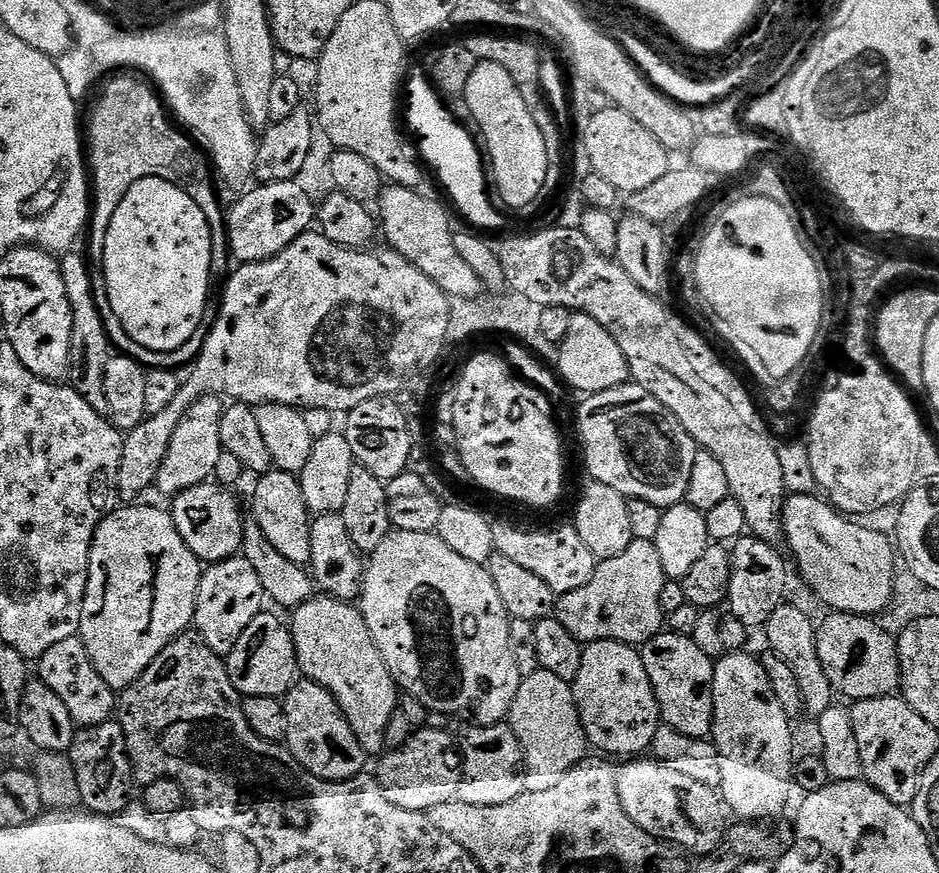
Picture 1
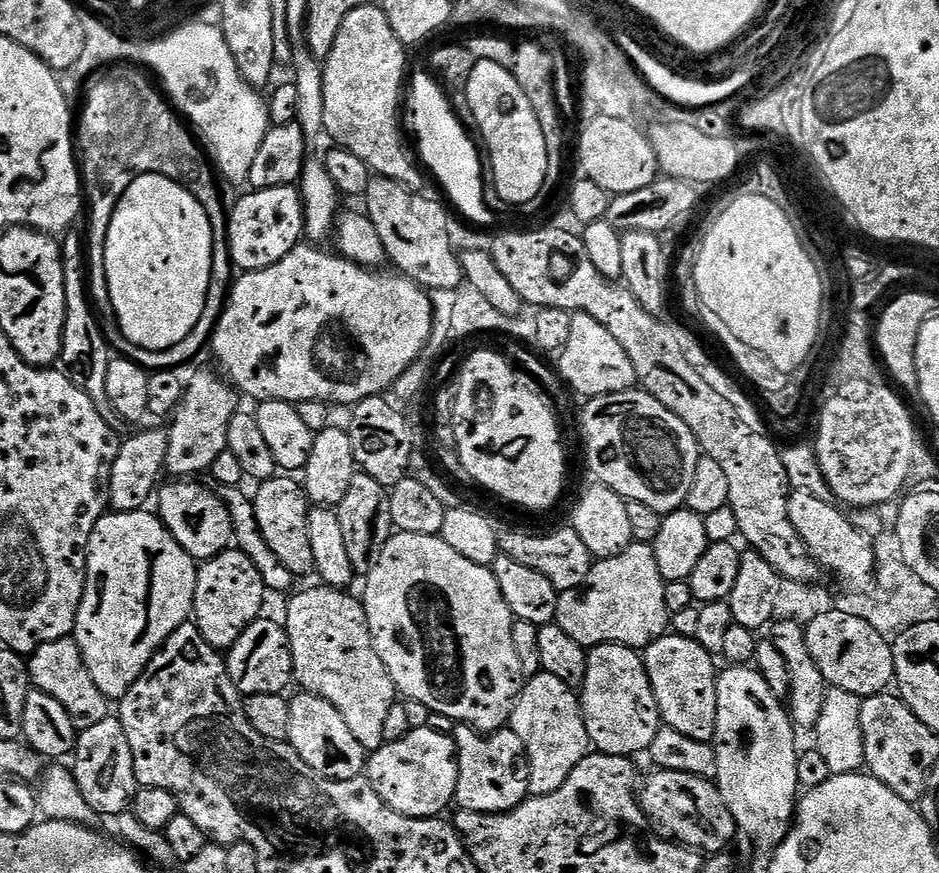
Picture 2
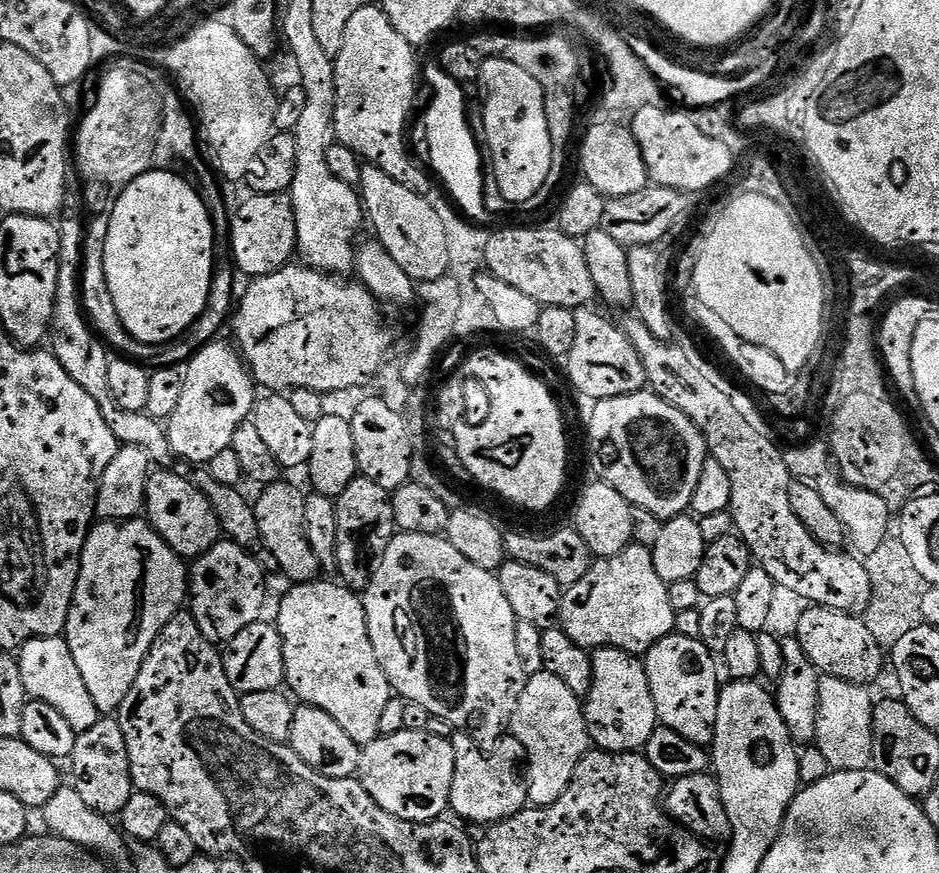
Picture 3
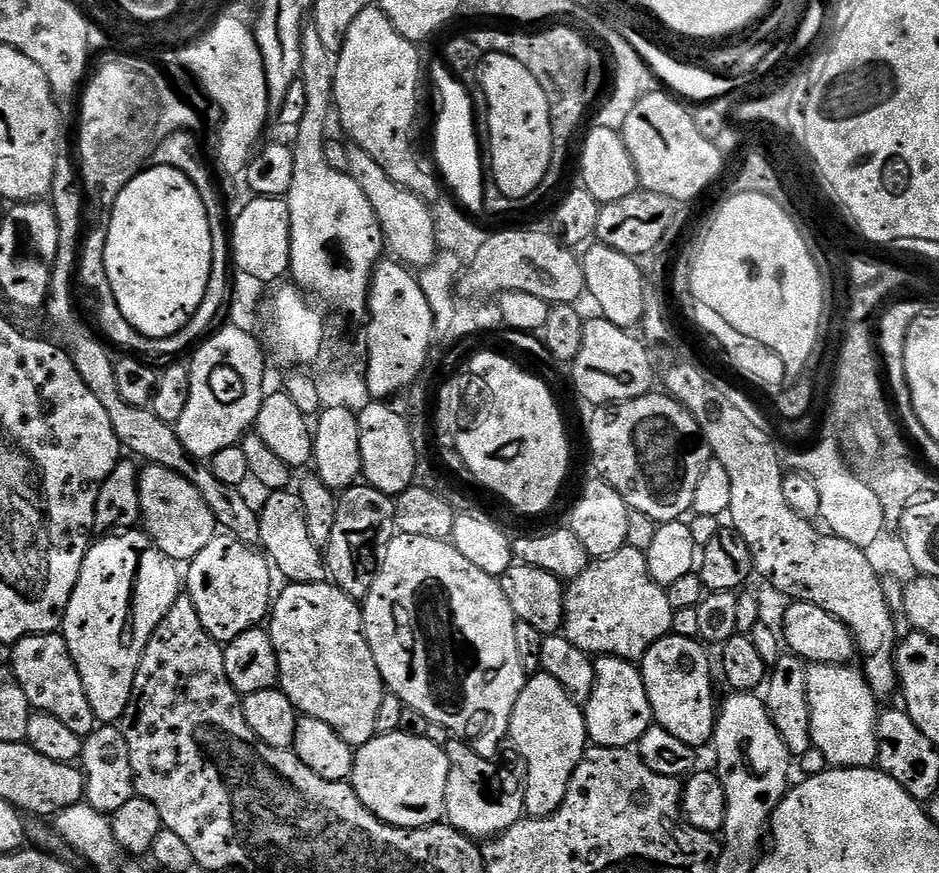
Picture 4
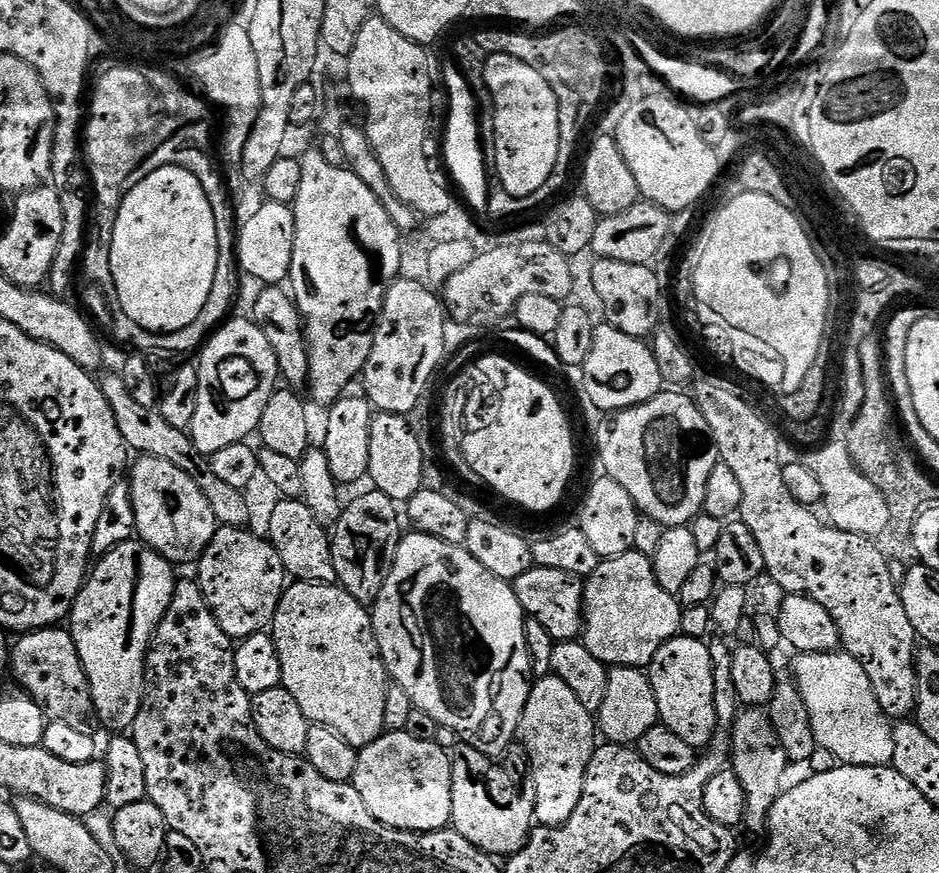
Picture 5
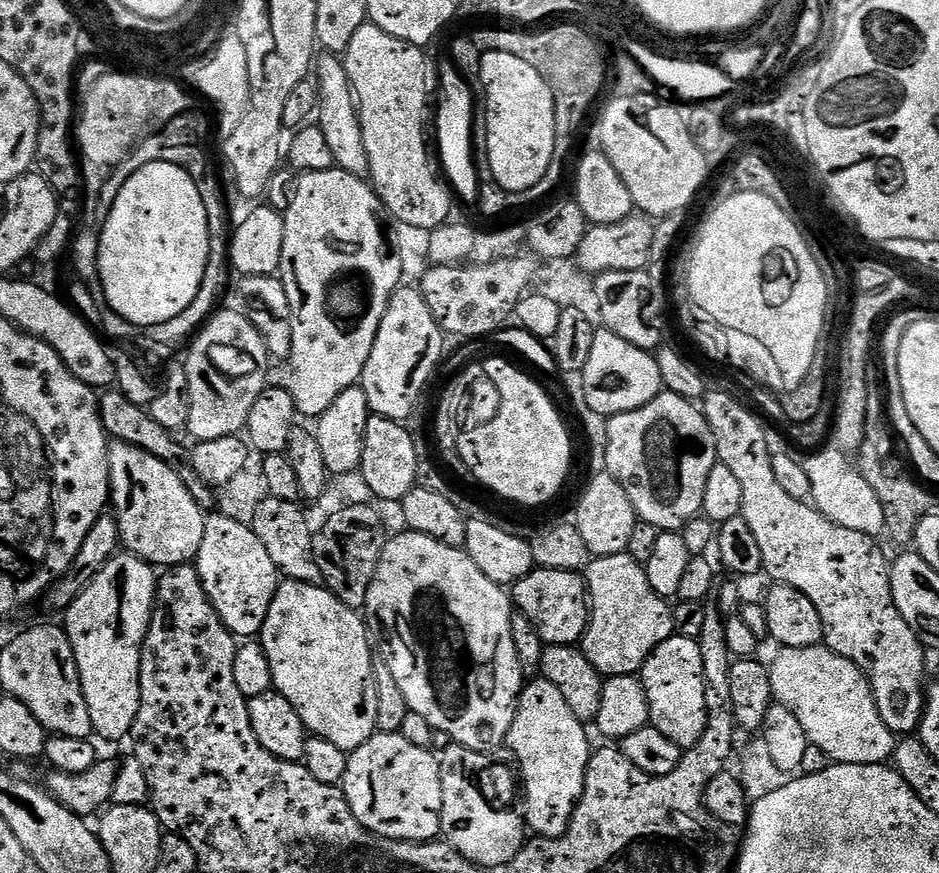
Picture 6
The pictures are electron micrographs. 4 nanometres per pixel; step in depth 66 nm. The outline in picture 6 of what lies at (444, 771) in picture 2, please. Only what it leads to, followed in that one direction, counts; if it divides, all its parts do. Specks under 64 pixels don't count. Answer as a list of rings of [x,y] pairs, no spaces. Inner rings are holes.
[[[377,731],[349,755],[342,787],[354,818],[368,832],[417,842],[432,842],[441,835],[442,774],[432,748],[414,746],[399,732]]]

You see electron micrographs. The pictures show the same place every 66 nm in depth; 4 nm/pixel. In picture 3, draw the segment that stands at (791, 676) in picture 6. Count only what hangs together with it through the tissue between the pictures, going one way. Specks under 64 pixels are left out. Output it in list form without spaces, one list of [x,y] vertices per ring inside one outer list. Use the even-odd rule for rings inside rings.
[[[825,675],[820,681],[820,705],[818,706],[818,714],[816,715],[816,739],[814,741],[815,747],[820,747],[820,756],[829,765],[829,769],[837,772],[845,772],[846,770],[862,770],[869,767],[874,760],[874,752],[872,756],[872,720],[874,721],[874,699],[868,693],[869,689],[862,684],[851,684],[848,680],[841,680],[839,676]]]

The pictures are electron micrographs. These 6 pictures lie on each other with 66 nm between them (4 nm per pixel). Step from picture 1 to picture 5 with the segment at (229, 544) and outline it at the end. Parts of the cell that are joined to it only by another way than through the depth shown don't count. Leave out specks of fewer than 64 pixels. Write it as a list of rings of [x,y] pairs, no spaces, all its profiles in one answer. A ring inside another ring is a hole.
[[[140,456],[130,468],[130,497],[136,519],[136,536],[159,556],[173,565],[199,561],[218,527],[214,510],[206,502],[206,494],[178,466],[170,466],[162,458]]]

